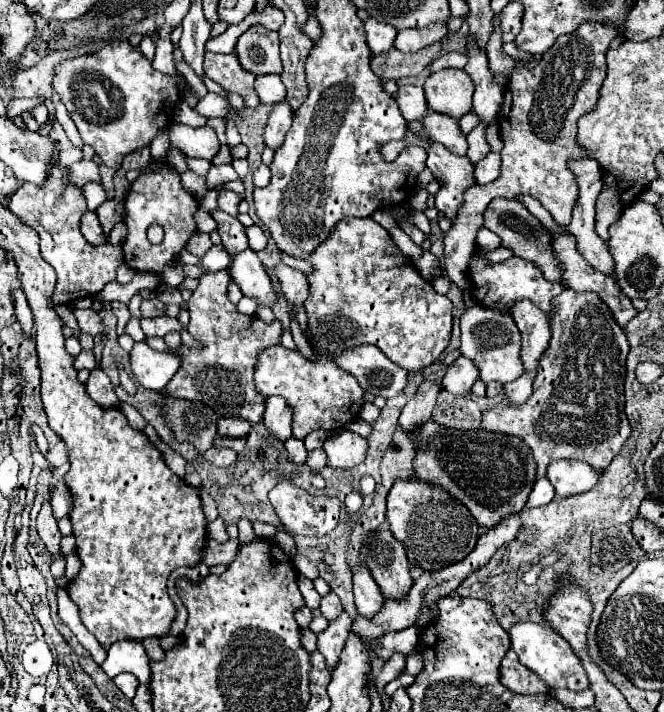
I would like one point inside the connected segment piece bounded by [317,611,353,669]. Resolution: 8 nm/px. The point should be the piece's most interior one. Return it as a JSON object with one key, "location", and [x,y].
{"location":[331,641]}

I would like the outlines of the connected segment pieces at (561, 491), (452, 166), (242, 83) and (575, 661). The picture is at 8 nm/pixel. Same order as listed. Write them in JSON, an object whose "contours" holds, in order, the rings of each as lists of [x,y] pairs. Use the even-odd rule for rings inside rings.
{"contours":[[[[557,459],[547,467],[547,479],[553,483],[557,499],[593,489],[599,477],[599,471],[577,459]]],[[[411,121],[407,129],[429,143],[427,151],[427,167],[435,173],[437,181],[441,181],[441,189],[435,195],[435,207],[445,213],[445,217],[455,219],[457,207],[463,203],[463,193],[473,185],[473,163],[469,157],[459,157],[447,151],[443,145],[429,139],[423,131],[421,121]]],[[[205,53],[203,55],[203,71],[207,77],[217,81],[225,90],[235,91],[249,108],[256,108],[260,101],[254,89],[255,75],[243,71],[235,53],[219,55],[219,53]]],[[[521,621],[509,629],[509,637],[511,637],[511,649],[517,653],[519,661],[525,667],[529,667],[531,671],[535,671],[551,689],[565,687],[571,691],[583,691],[589,687],[589,679],[587,679],[587,673],[585,673],[579,657],[573,653],[571,645],[549,625]]]]}

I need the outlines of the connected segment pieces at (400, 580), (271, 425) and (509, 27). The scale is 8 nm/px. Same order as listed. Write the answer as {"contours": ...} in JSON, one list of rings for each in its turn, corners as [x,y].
{"contours":[[[[389,529],[369,531],[363,539],[363,555],[371,553],[365,561],[373,579],[381,587],[385,599],[401,599],[409,593],[413,579],[409,575],[409,563],[403,545],[391,535]]],[[[267,397],[267,409],[265,409],[265,417],[263,423],[267,427],[267,431],[285,441],[291,437],[291,407],[287,407],[285,399],[275,397]]],[[[511,1],[503,13],[501,13],[501,33],[503,33],[503,41],[513,41],[519,33],[521,27],[521,15],[523,15],[523,5],[521,1]]]]}

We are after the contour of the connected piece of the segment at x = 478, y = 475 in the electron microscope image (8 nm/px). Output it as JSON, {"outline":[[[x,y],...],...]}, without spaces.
{"outline":[[[433,419],[421,423],[421,427],[415,427],[409,433],[409,437],[417,447],[415,463],[413,463],[415,475],[423,481],[441,485],[447,493],[459,499],[473,513],[479,525],[491,529],[507,515],[515,515],[525,507],[527,497],[537,479],[535,479],[535,459],[531,459],[531,451],[523,443],[523,439],[511,435],[497,435],[495,431],[483,431],[483,429],[455,431],[451,427],[439,427],[439,423],[435,423]]]}

